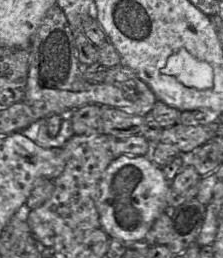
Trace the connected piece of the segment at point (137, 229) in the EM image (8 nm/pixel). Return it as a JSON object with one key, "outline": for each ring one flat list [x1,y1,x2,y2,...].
{"outline":[[120,155,105,170,98,188,96,208,101,228,110,238,143,241,155,220,168,210,170,182,150,156]]}

